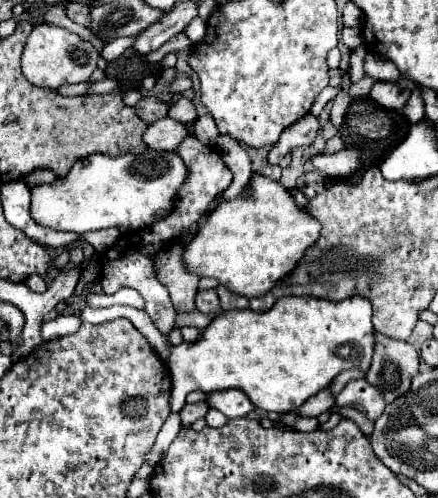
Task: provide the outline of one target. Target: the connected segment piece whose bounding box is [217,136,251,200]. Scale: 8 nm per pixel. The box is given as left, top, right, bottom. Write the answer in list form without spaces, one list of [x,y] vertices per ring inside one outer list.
[[[219,136],[217,138],[217,148],[221,150],[223,162],[233,172],[233,182],[223,192],[223,200],[229,200],[229,198],[235,198],[237,192],[241,192],[243,186],[247,184],[247,180],[251,176],[251,160],[249,160],[245,148],[229,136]]]

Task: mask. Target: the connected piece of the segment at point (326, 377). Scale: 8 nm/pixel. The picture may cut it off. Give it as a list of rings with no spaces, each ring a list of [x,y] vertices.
[[[287,296],[273,304],[265,312],[229,310],[213,318],[213,322],[201,332],[201,338],[193,344],[181,342],[169,346],[167,368],[171,372],[171,412],[180,412],[186,396],[193,390],[207,394],[227,388],[241,388],[257,408],[267,412],[291,412],[297,410],[307,398],[325,390],[331,380],[343,372],[361,366],[369,370],[375,350],[375,332],[371,324],[371,306],[365,298],[347,298],[341,302],[317,300],[313,296]]]

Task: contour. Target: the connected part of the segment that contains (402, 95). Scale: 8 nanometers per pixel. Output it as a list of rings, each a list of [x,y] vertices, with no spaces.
[[[375,82],[369,96],[387,110],[401,110],[409,100],[411,90],[409,88],[399,88],[393,82]]]

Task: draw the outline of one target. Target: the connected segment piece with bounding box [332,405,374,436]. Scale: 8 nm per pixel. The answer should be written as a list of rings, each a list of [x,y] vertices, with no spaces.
[[[334,405],[332,412],[338,412],[343,417],[352,419],[366,436],[370,436],[374,431],[374,422],[370,421],[366,418],[365,414],[354,408],[347,407],[339,409]]]

